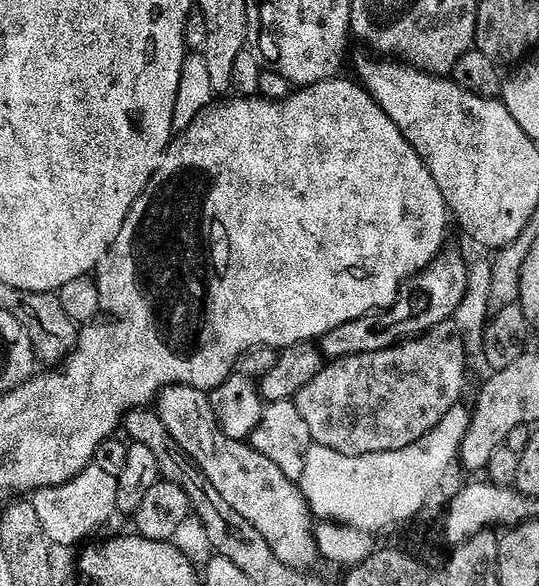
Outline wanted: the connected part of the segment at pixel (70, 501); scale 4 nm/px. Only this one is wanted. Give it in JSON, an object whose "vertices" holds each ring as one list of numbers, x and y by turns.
{"vertices":[[91,463,84,472,76,475,70,481,65,481,63,485,49,485,46,489,39,489,33,494,32,497,34,506,36,507,36,515,40,515,40,523,44,523,44,531,48,535,48,539,52,539,55,545,59,547,67,547,66,545,74,545,77,541,85,542,87,539,85,537,90,537,94,532,97,531,101,525,106,525,110,521,110,516,115,516,118,513,118,479,112,475,108,475,107,471,104,471,100,468,98,464]]}

